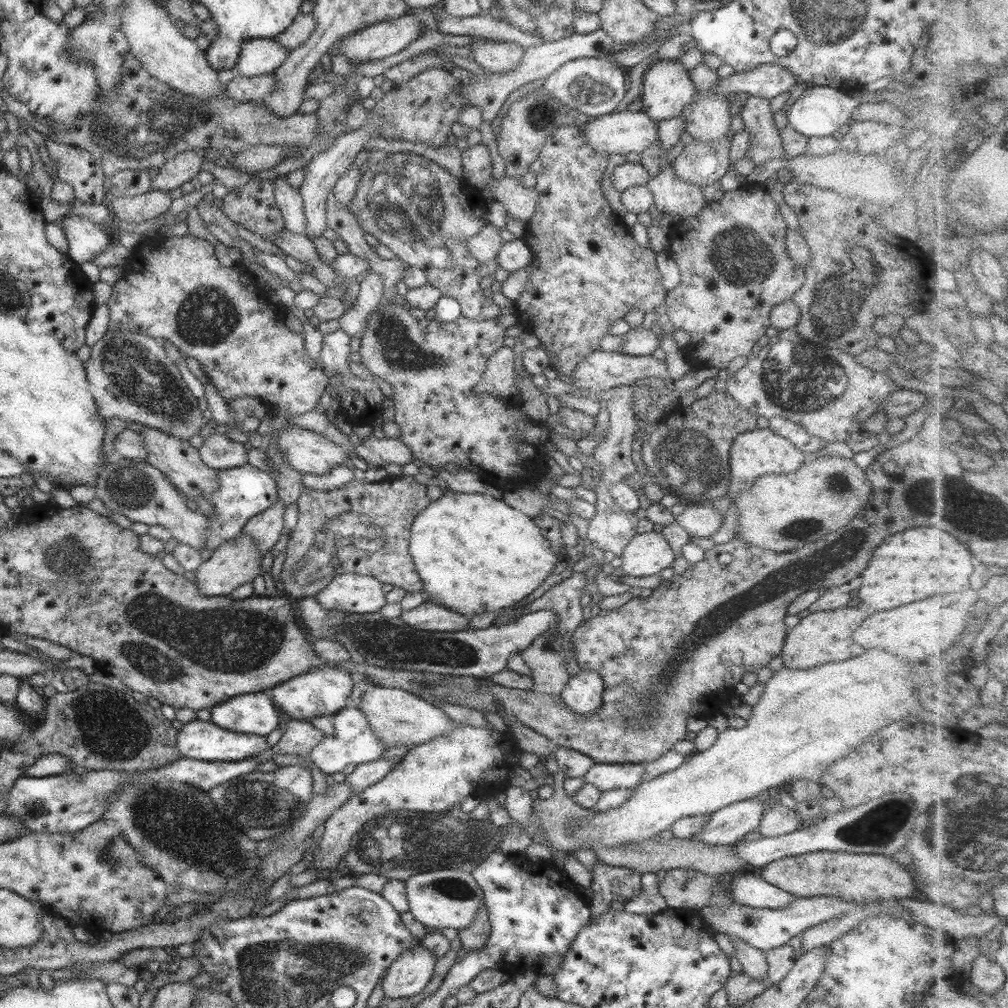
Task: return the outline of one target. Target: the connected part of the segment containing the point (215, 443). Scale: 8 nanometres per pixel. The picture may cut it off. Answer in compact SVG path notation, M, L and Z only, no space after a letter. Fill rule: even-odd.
M221 433L206 434L199 455L206 466L216 471L241 467L248 462L248 445L234 441Z

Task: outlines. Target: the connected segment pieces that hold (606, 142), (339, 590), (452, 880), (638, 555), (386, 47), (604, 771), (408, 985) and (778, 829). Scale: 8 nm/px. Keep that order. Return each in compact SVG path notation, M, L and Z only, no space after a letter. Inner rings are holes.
M614 112L584 125L585 143L596 152L641 153L658 139L657 124L645 112Z
M345 573L330 580L328 587L314 595L324 610L368 614L379 612L387 604L382 582L370 576Z
M442 869L415 874L405 880L409 913L424 926L440 928L466 928L473 916L484 903L484 893L480 885L472 878L471 873L461 870Z
M659 529L636 534L625 546L617 561L619 573L626 576L643 578L659 575L659 572L673 567L674 552Z
M404 15L397 19L382 21L366 26L366 28L342 37L333 53L340 54L352 62L372 62L383 60L402 52L411 42L418 40L423 32L424 23L414 15Z
M600 764L589 768L584 779L594 784L600 792L614 789L632 789L640 784L645 765L643 764Z
M420 943L403 950L387 968L383 980L384 997L410 998L422 994L434 976L436 956Z
M780 802L768 805L765 811L764 818L762 818L760 826L757 827L764 838L788 834L802 828L802 821L794 809L784 806Z

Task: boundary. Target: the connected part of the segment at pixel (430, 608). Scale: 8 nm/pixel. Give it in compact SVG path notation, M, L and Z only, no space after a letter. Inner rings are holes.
M423 603L412 610L402 611L400 617L406 624L420 630L458 632L471 628L466 616L436 604Z

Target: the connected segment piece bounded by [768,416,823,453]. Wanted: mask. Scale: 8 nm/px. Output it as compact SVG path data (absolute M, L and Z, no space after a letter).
M781 416L769 418L768 429L775 432L778 436L787 438L803 453L817 452L823 446L821 438L810 435L799 423Z

